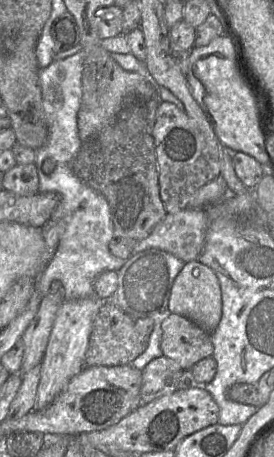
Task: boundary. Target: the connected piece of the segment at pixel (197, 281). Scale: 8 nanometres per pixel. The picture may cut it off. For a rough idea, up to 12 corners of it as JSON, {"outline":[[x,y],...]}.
{"outline":[[186,262],[168,308],[212,334],[222,316],[215,272]]}

